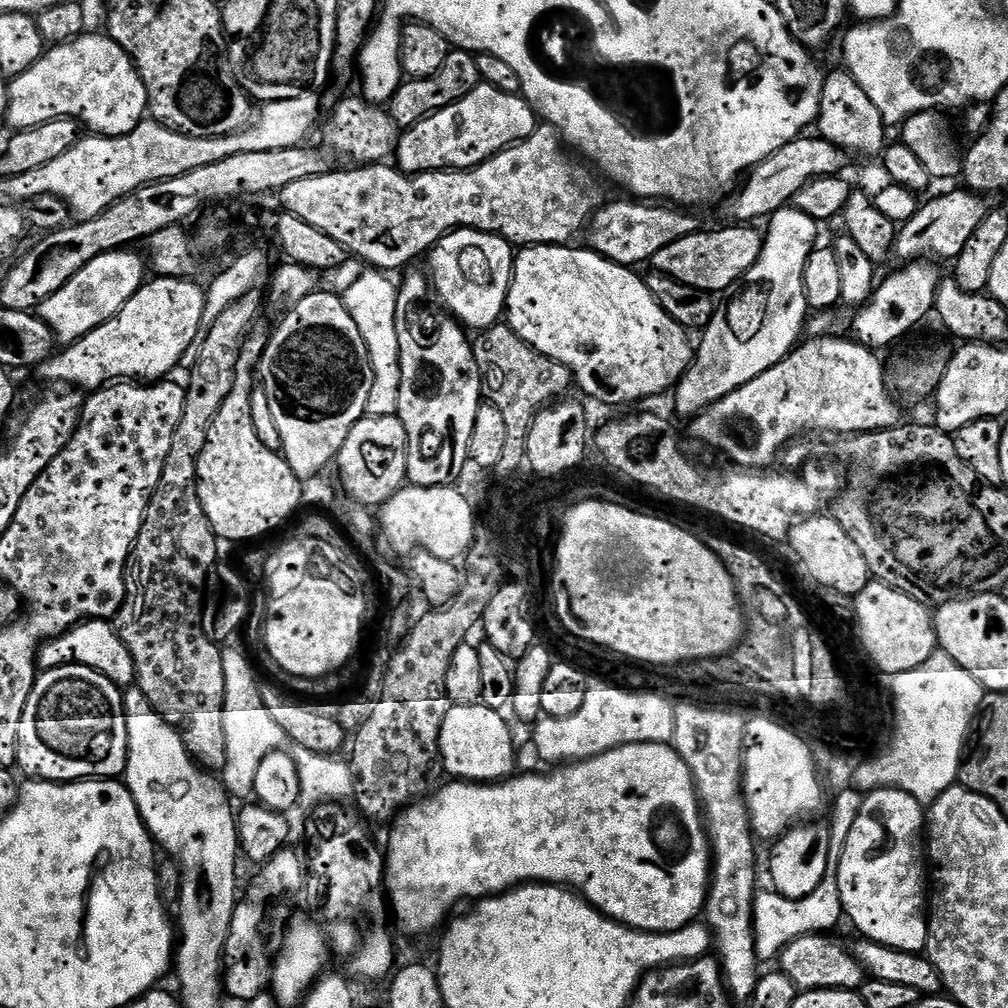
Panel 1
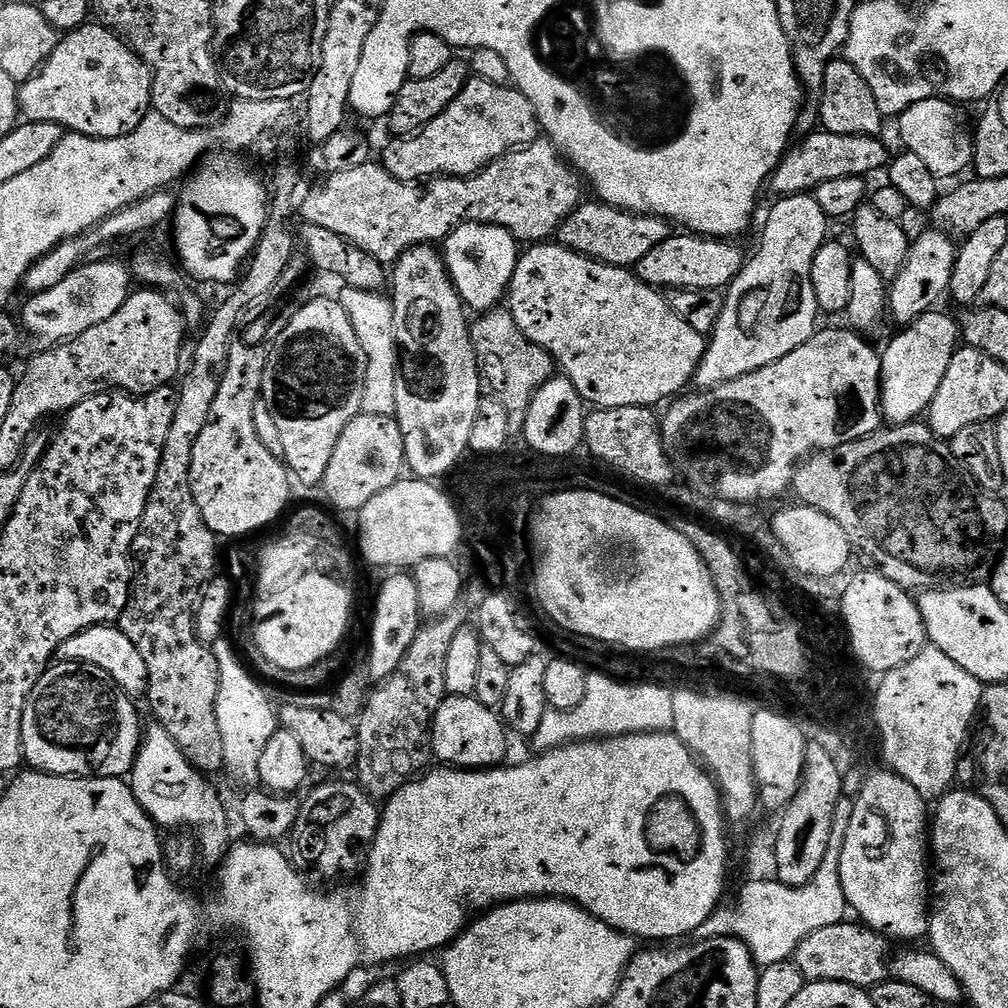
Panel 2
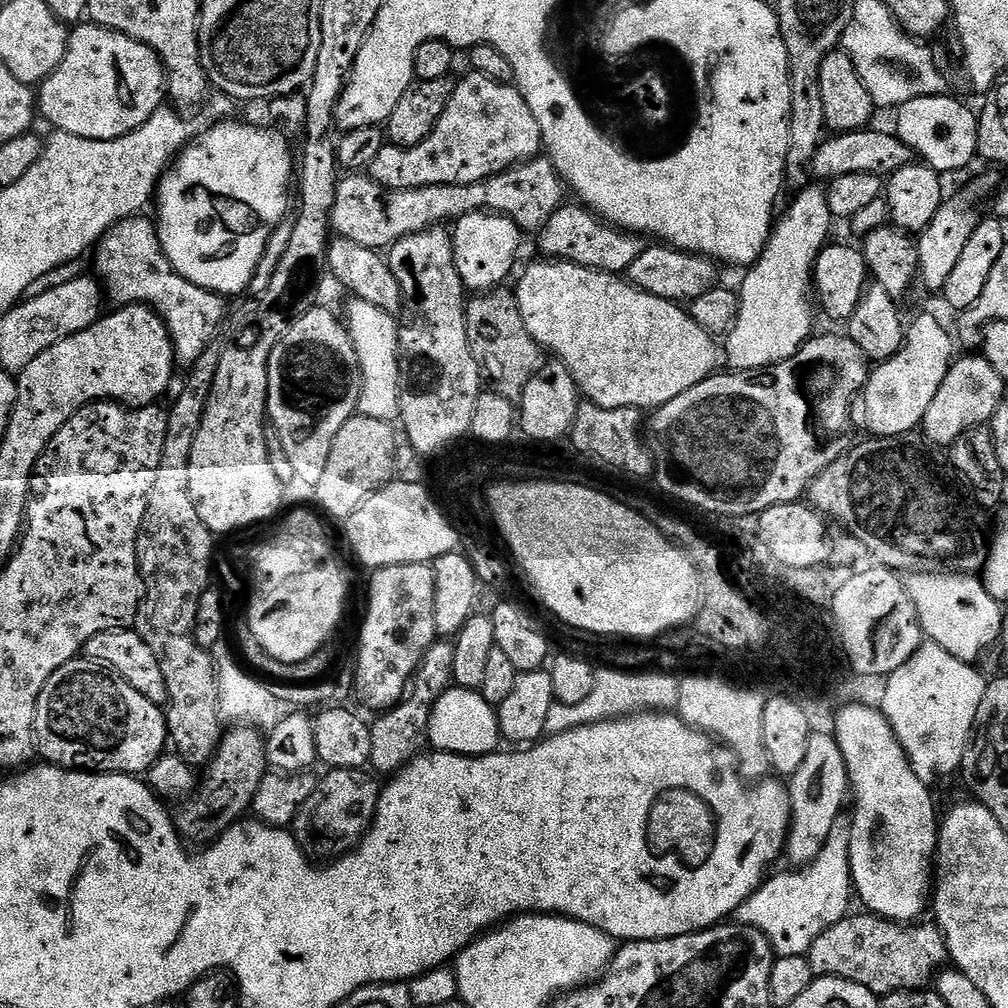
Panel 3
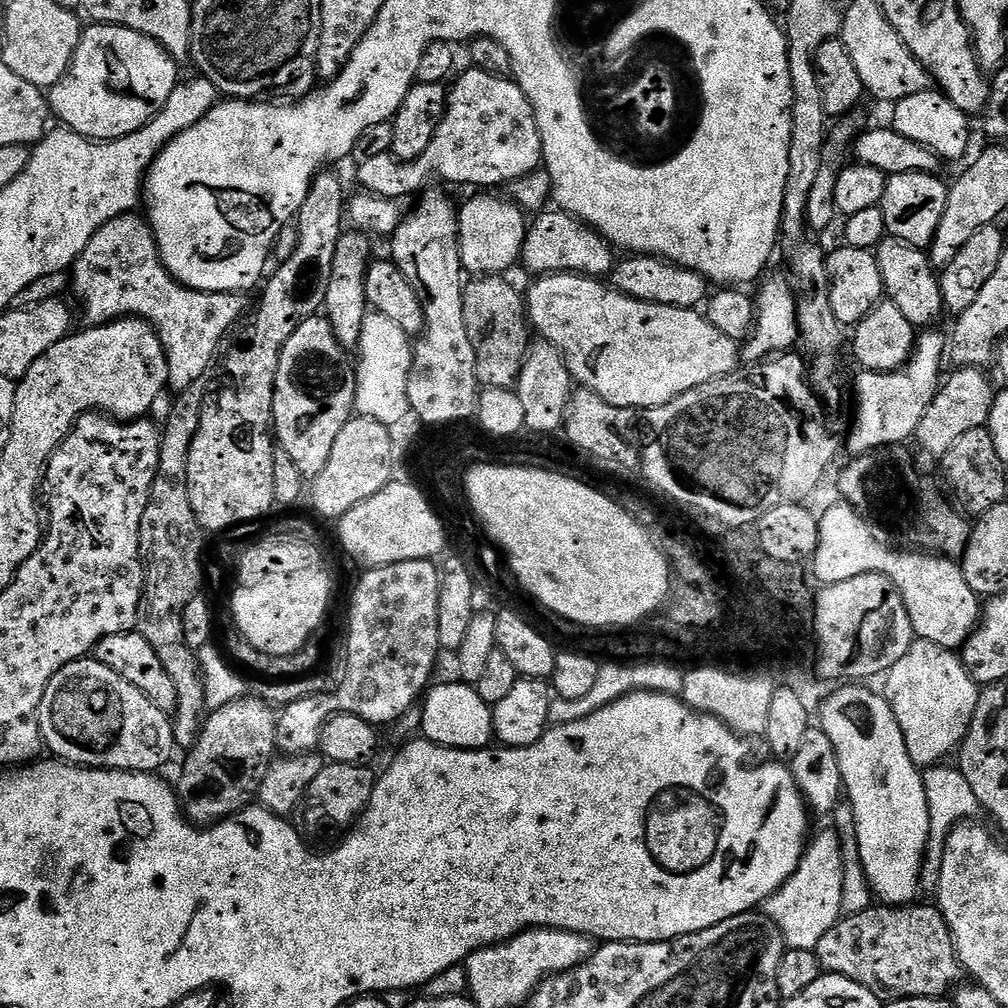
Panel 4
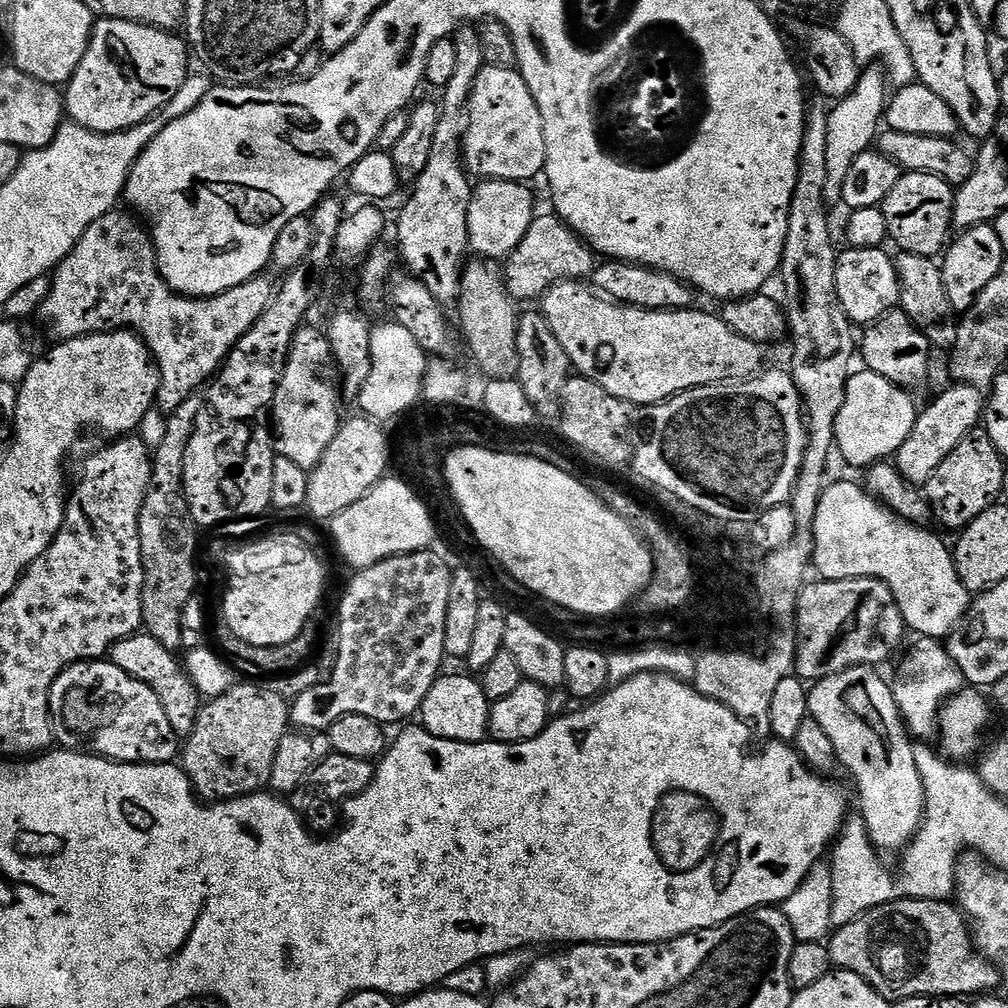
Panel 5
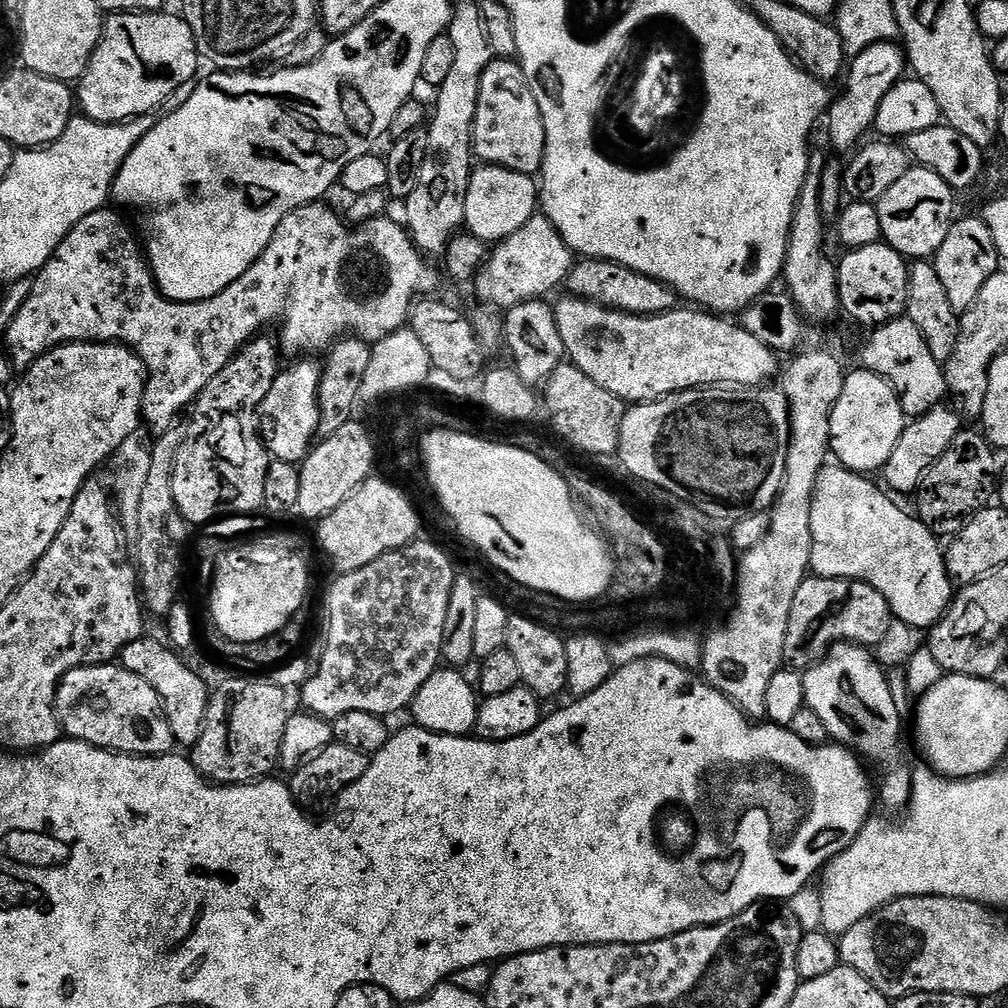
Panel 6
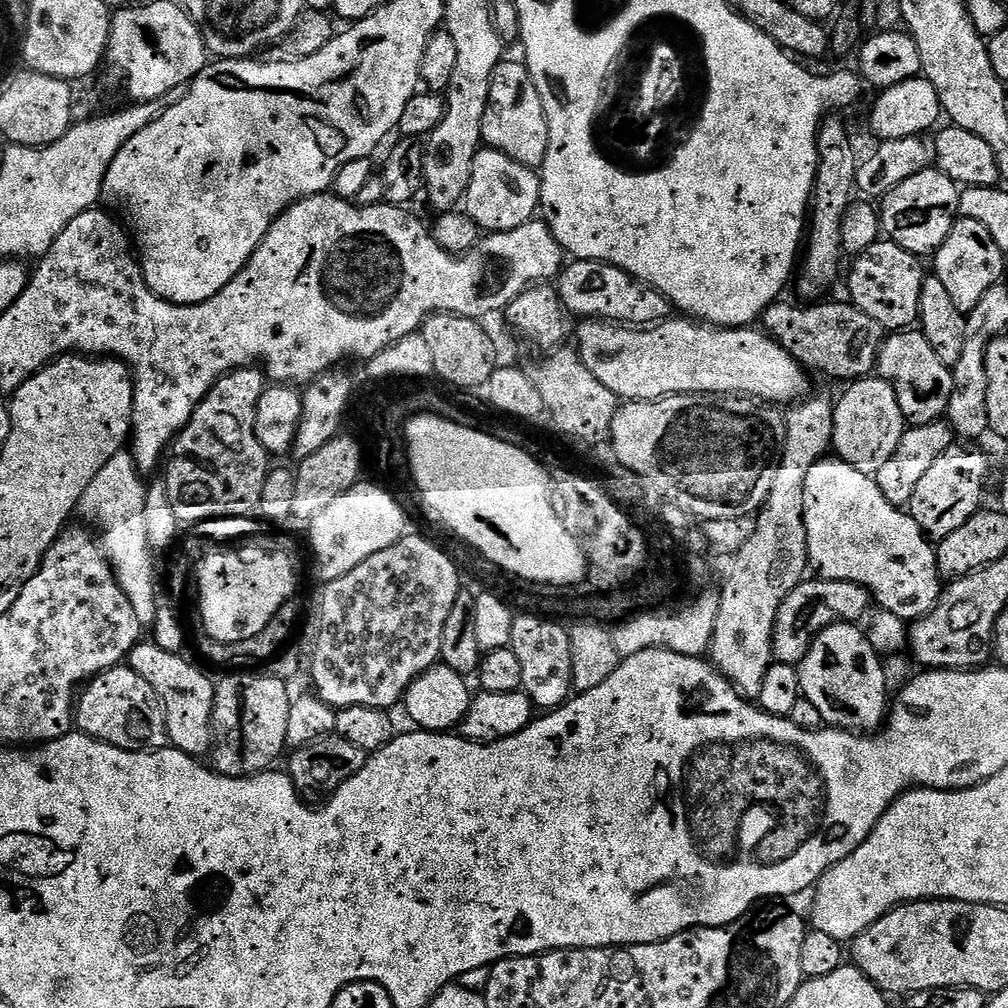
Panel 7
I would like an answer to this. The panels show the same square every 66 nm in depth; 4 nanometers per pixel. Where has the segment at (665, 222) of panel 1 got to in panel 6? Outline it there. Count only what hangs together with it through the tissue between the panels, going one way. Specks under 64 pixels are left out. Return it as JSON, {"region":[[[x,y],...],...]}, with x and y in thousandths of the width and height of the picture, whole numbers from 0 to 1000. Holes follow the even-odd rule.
{"region":[[[538,212],[530,213],[522,224],[518,224],[518,228],[510,228],[510,232],[487,247],[484,257],[472,271],[472,294],[477,303],[491,304],[496,308],[535,298],[563,279],[568,261],[569,251],[562,244],[558,232],[554,232],[550,220]]]}

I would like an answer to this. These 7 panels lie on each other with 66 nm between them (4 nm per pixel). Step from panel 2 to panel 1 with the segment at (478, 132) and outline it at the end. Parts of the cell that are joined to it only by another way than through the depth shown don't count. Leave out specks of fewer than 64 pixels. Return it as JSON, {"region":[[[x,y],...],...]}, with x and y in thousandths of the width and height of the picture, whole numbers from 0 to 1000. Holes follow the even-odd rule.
{"region":[[[478,81],[446,105],[424,115],[410,127],[400,128],[391,159],[397,170],[406,173],[473,167],[498,148],[526,137],[533,125],[534,112],[519,94],[498,93],[498,89]]]}

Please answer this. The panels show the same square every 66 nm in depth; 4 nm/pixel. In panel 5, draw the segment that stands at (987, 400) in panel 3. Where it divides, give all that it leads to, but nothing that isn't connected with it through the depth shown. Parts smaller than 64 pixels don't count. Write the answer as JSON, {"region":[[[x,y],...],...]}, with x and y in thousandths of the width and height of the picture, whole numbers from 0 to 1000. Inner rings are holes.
{"region":[[[945,380],[943,384],[931,390],[918,405],[916,402],[907,419],[907,427],[903,427],[903,435],[895,438],[888,450],[887,459],[893,469],[910,482],[920,480],[922,470],[935,462],[935,454],[938,454],[938,450],[942,450],[942,446],[946,446],[946,442],[973,420],[977,394],[961,381]]]}

